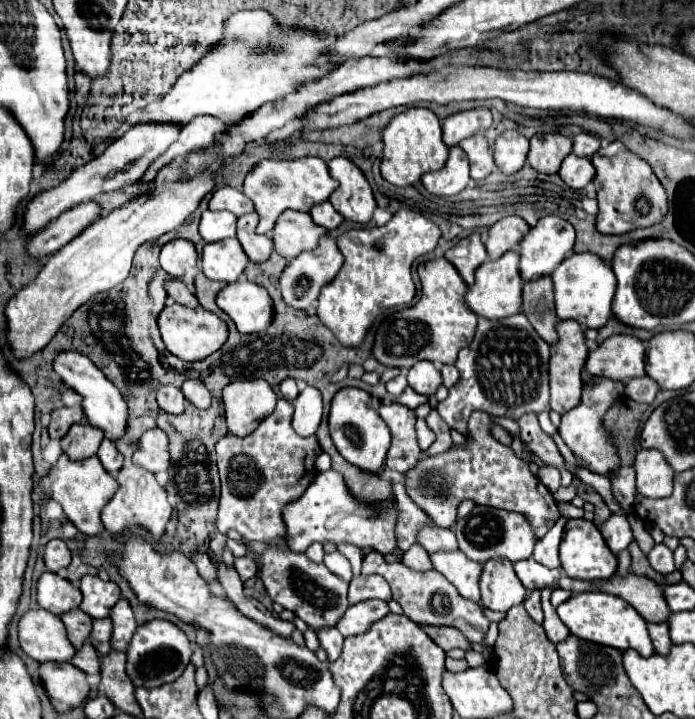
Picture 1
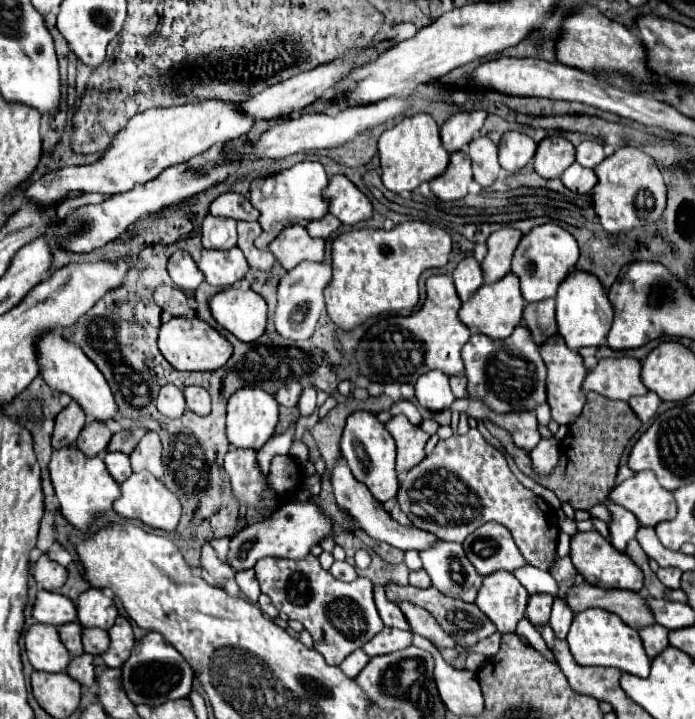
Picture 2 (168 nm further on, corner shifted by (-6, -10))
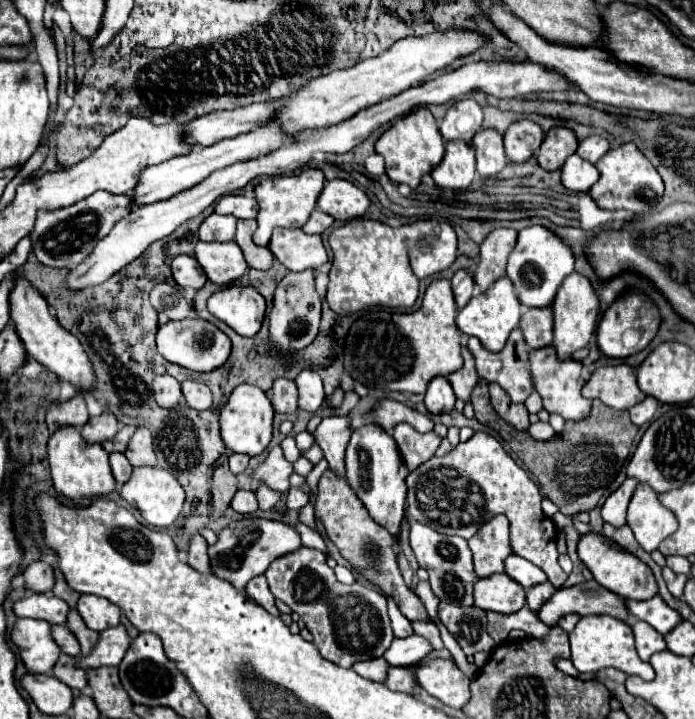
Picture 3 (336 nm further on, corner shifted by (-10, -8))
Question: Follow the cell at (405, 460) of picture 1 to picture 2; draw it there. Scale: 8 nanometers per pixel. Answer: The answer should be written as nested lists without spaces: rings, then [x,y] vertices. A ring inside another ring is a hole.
[[[401,414],[393,416],[385,424],[385,428],[397,442],[397,476],[403,478],[413,466],[417,466],[425,458],[425,442],[429,440],[429,434],[411,424]]]

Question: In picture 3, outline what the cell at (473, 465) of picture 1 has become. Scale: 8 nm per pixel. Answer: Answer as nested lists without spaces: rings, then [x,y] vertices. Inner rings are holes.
[[[475,432],[473,438],[459,442],[447,456],[427,460],[407,476],[407,488],[407,512],[421,524],[447,536],[469,540],[483,522],[495,514],[505,514],[511,524],[513,554],[537,564],[555,588],[563,588],[567,574],[557,562],[557,532],[555,524],[541,510],[539,488],[491,434]]]

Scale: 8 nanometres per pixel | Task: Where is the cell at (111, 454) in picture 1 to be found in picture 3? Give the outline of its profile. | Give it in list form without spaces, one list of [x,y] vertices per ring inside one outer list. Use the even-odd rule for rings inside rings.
[[[117,452],[109,454],[109,466],[111,466],[111,472],[113,472],[117,486],[123,486],[131,478],[133,466],[129,464],[129,460],[123,454],[117,454]]]

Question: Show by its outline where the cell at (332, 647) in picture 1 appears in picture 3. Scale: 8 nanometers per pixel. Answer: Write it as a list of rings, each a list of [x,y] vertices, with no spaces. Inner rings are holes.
[[[375,658],[375,660],[365,660],[365,662],[359,662],[353,666],[353,670],[367,678],[367,680],[373,680],[373,682],[383,682],[387,678],[387,672],[389,672],[389,664],[385,658]]]

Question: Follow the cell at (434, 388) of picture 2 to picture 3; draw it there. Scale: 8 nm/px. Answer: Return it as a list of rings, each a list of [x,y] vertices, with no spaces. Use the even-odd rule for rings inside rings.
[[[435,376],[435,380],[431,380],[425,394],[425,406],[431,414],[443,414],[453,410],[455,394],[451,392],[451,384],[445,376]]]

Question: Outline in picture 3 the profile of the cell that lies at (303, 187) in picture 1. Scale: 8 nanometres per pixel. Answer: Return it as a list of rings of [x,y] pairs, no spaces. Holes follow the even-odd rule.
[[[305,168],[299,174],[291,174],[291,176],[279,176],[279,178],[263,178],[257,186],[255,186],[255,194],[257,194],[257,202],[259,202],[259,216],[257,216],[257,230],[253,234],[253,242],[259,246],[267,246],[271,240],[271,232],[273,228],[281,226],[281,228],[301,228],[311,212],[315,210],[319,192],[325,186],[325,176],[321,170],[317,168]]]

